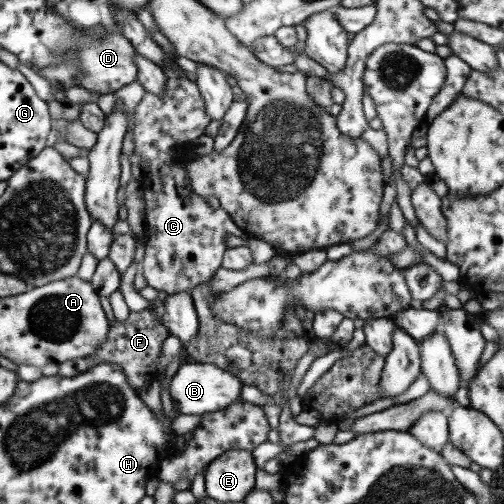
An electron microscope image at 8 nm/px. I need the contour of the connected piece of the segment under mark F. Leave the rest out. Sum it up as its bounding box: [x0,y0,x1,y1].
[59,309,169,390]

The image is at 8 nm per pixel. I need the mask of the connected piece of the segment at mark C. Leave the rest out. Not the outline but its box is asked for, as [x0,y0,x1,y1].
[132,54,249,295]

